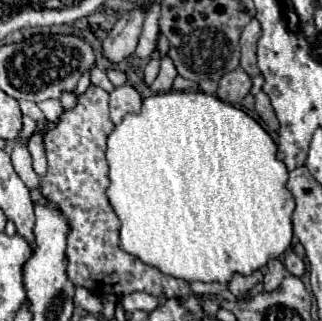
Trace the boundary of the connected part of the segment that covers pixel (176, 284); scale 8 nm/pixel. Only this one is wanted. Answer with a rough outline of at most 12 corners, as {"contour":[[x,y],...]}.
{"contour":[[108,92],[44,136],[42,196],[70,226],[68,278],[94,294],[190,296],[120,248],[106,198]]}

